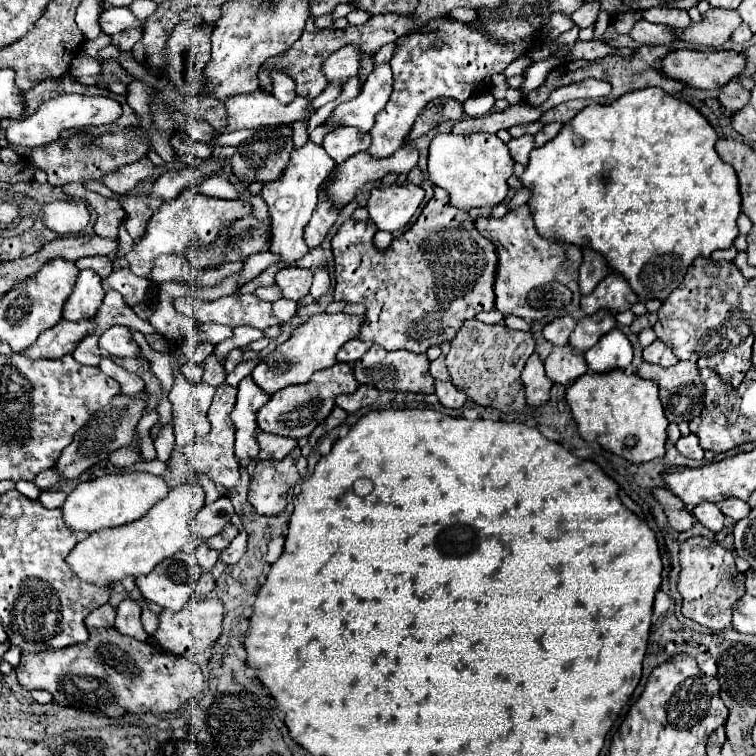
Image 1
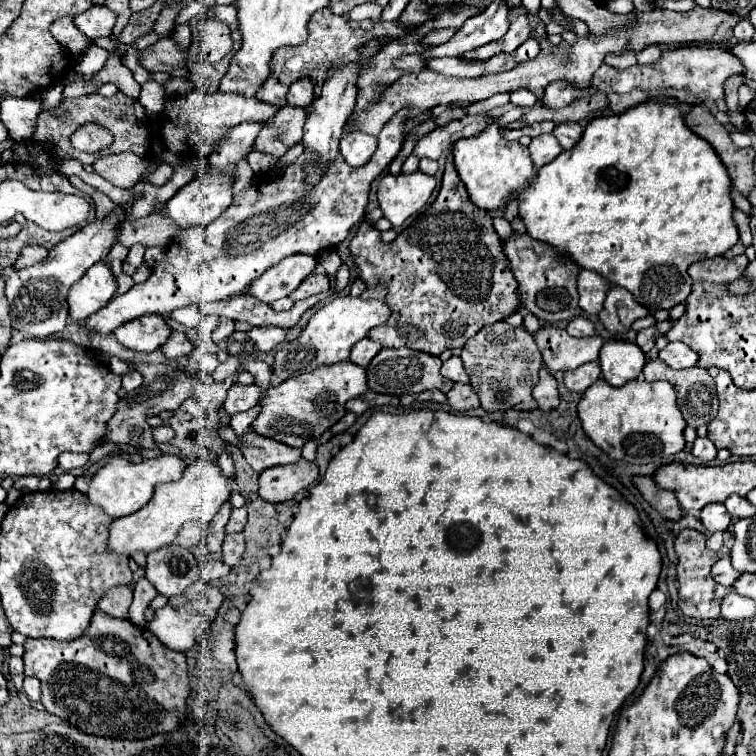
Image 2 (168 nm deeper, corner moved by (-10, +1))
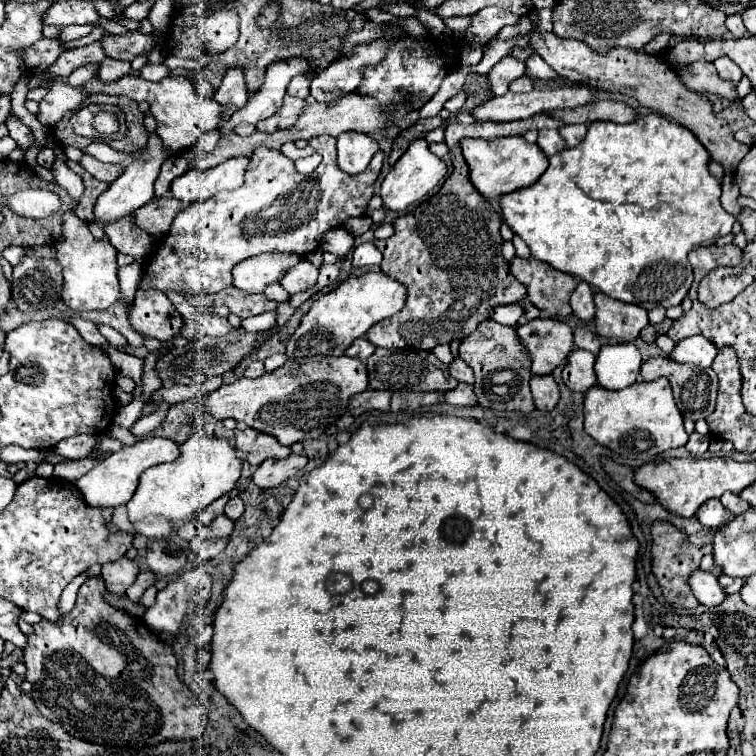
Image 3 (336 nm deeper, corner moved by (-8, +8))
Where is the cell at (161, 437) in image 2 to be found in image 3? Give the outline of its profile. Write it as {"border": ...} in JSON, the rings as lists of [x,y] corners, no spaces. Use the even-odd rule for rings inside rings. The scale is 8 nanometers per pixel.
{"border":[[[159,402],[159,404],[157,404],[157,410],[155,410],[151,416],[143,416],[143,418],[139,418],[139,420],[131,426],[131,434],[137,436],[137,438],[147,436],[153,428],[157,428],[157,426],[161,424],[161,420],[165,418],[167,410],[169,410],[169,404],[167,404],[167,402]]]}

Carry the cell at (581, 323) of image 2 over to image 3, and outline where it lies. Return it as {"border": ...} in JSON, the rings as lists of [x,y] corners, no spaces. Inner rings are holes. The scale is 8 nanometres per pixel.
{"border":[[[579,326],[577,328],[577,332],[575,332],[575,346],[583,348],[583,350],[589,350],[593,354],[597,354],[601,350],[599,338],[587,326]]]}

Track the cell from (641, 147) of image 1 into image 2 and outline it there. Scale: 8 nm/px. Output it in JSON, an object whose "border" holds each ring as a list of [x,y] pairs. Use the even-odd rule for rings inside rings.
{"border":[[[661,101],[639,103],[621,115],[591,119],[579,139],[579,145],[575,145],[571,151],[563,151],[551,163],[541,167],[537,177],[531,179],[529,185],[519,193],[519,215],[523,217],[527,233],[533,239],[551,243],[555,249],[559,249],[559,253],[571,255],[571,259],[579,267],[593,269],[601,273],[605,279],[609,279],[613,285],[625,287],[647,309],[671,309],[683,303],[691,293],[691,277],[687,277],[689,265],[699,259],[711,259],[715,255],[723,255],[739,241],[739,231],[737,231],[737,223],[733,221],[733,211],[735,211],[735,203],[731,199],[731,177],[727,175],[727,167],[723,167],[723,161],[719,159],[719,155],[715,155],[715,149],[711,147],[711,143],[707,143],[705,139],[699,139],[687,127],[679,107],[671,103],[661,103]]]}

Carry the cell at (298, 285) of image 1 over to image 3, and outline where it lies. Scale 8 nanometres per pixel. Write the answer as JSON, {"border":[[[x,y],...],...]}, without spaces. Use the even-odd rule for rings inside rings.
{"border":[[[299,260],[283,278],[281,278],[281,286],[289,292],[289,294],[297,294],[301,290],[307,290],[311,286],[317,284],[317,276],[319,270],[309,262],[309,260]]]}

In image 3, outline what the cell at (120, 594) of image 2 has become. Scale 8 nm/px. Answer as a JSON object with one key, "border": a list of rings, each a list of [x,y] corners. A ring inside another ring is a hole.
{"border":[[[123,556],[121,560],[115,560],[115,562],[103,564],[103,568],[101,568],[101,578],[107,584],[107,590],[115,592],[115,594],[125,594],[125,590],[135,582],[137,574],[139,574],[137,562],[129,560],[127,556]]]}

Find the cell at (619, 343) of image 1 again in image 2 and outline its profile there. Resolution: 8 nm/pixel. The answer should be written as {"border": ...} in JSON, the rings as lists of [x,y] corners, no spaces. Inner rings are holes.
{"border":[[[609,339],[601,347],[599,365],[603,379],[613,387],[621,387],[627,381],[637,379],[641,375],[641,369],[645,365],[645,355],[633,341]]]}

